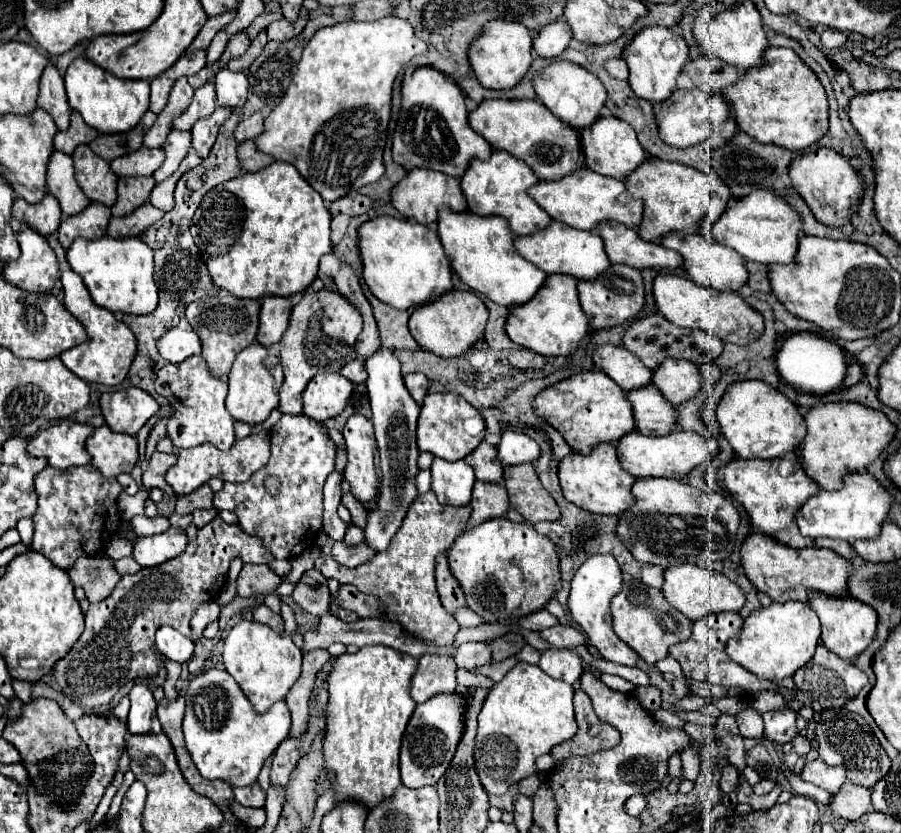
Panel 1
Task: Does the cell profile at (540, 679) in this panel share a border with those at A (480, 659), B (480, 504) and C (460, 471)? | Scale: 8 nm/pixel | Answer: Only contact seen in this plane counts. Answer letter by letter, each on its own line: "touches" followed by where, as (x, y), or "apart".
A: apart
B: apart
C: apart

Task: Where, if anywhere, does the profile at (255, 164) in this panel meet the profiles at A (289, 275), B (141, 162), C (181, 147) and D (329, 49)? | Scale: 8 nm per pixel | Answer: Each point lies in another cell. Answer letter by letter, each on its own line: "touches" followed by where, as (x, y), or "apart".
A: touches (260, 169)
B: apart
C: apart
D: touches (264, 151)

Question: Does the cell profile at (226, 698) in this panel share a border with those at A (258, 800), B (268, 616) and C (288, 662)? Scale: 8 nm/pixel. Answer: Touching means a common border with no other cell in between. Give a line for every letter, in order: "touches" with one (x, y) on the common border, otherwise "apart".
A: touches (245, 785)
B: apart
C: touches (246, 695)

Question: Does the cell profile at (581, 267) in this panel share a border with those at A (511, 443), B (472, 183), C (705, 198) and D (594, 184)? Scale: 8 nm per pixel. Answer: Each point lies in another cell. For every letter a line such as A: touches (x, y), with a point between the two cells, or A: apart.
A: apart
B: touches (535, 231)
C: apart
D: touches (573, 227)

